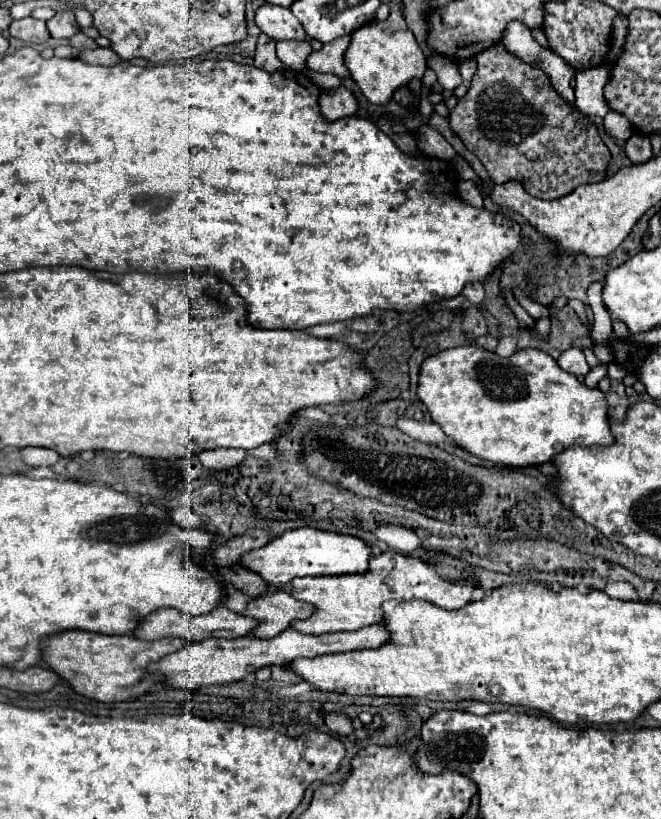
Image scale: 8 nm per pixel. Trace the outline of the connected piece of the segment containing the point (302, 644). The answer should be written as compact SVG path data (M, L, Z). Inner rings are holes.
M383 623L361 627L349 633L323 633L323 635L303 635L297 633L297 629L289 627L273 639L259 639L253 635L245 635L239 639L205 639L201 643L189 643L185 645L185 649L171 653L161 661L149 665L149 669L161 671L165 675L167 685L179 689L189 689L193 685L223 685L231 681L241 681L249 677L253 671L267 665L285 667L289 665L289 661L295 661L299 657L317 657L335 651L375 649L385 645L385 641L389 641L389 629L385 629Z

